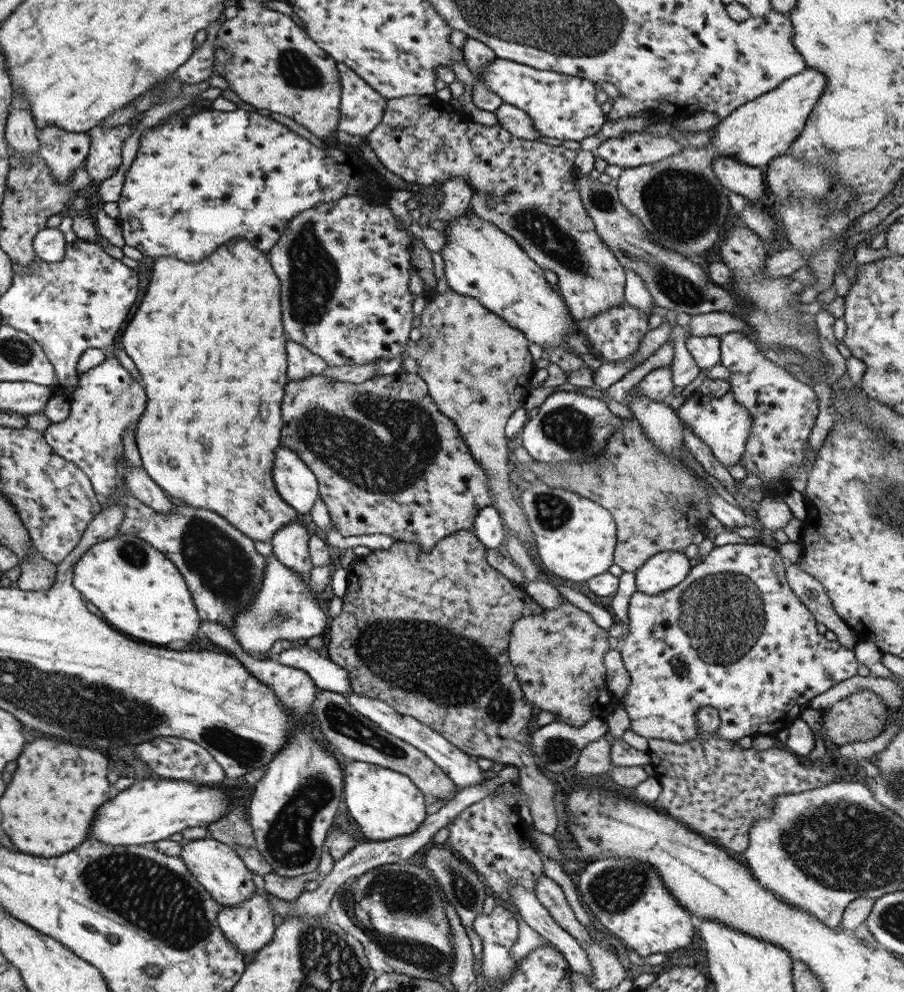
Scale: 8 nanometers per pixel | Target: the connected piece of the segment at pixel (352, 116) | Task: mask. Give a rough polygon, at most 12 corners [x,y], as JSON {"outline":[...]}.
{"outline":[[348,66],[340,78],[336,130],[365,137],[386,98]]}

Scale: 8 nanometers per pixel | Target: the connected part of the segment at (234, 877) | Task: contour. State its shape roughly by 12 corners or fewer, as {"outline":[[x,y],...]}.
{"outline":[[212,839],[179,841],[178,858],[221,906],[247,902],[253,873]]}

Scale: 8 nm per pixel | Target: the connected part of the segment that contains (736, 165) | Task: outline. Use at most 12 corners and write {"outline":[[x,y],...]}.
{"outline":[[725,155],[711,168],[726,190],[755,201],[765,190],[764,168]]}

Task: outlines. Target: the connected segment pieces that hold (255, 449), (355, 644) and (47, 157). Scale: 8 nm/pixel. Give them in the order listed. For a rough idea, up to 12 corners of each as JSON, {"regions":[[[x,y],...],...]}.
{"regions":[[[267,254],[154,259],[121,336],[142,469],[270,542],[288,382]],[[471,531],[346,569],[353,692],[517,767],[557,828],[506,652],[543,608]],[[45,125],[37,153],[56,183],[83,167],[86,132]]]}

